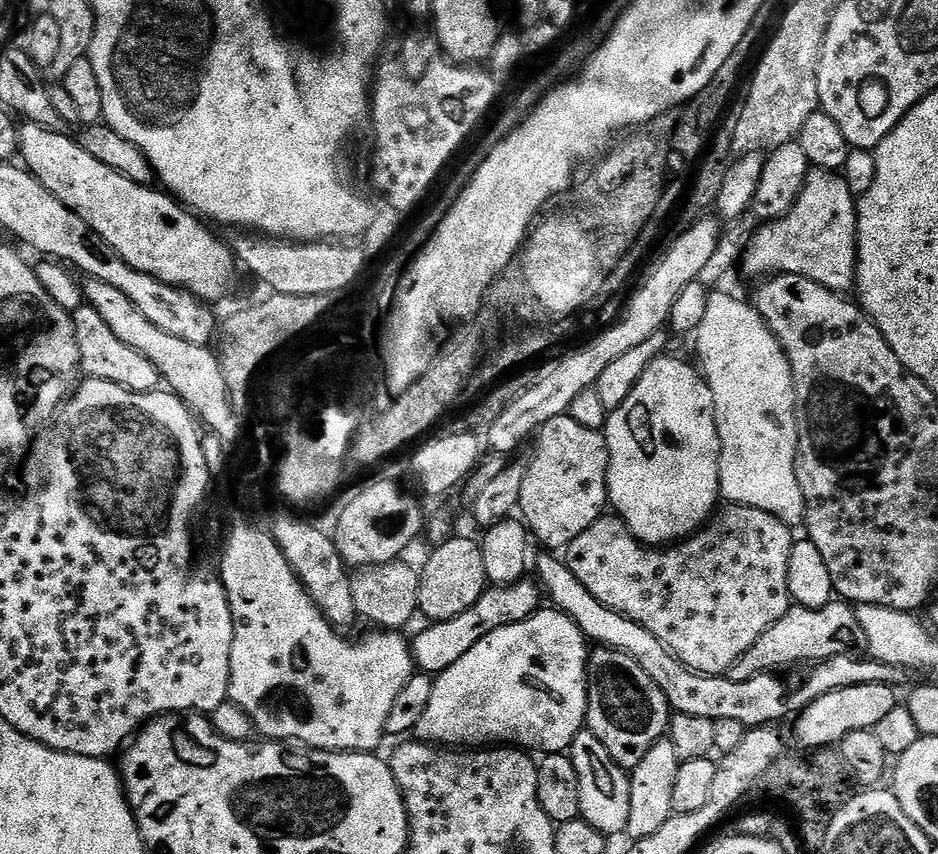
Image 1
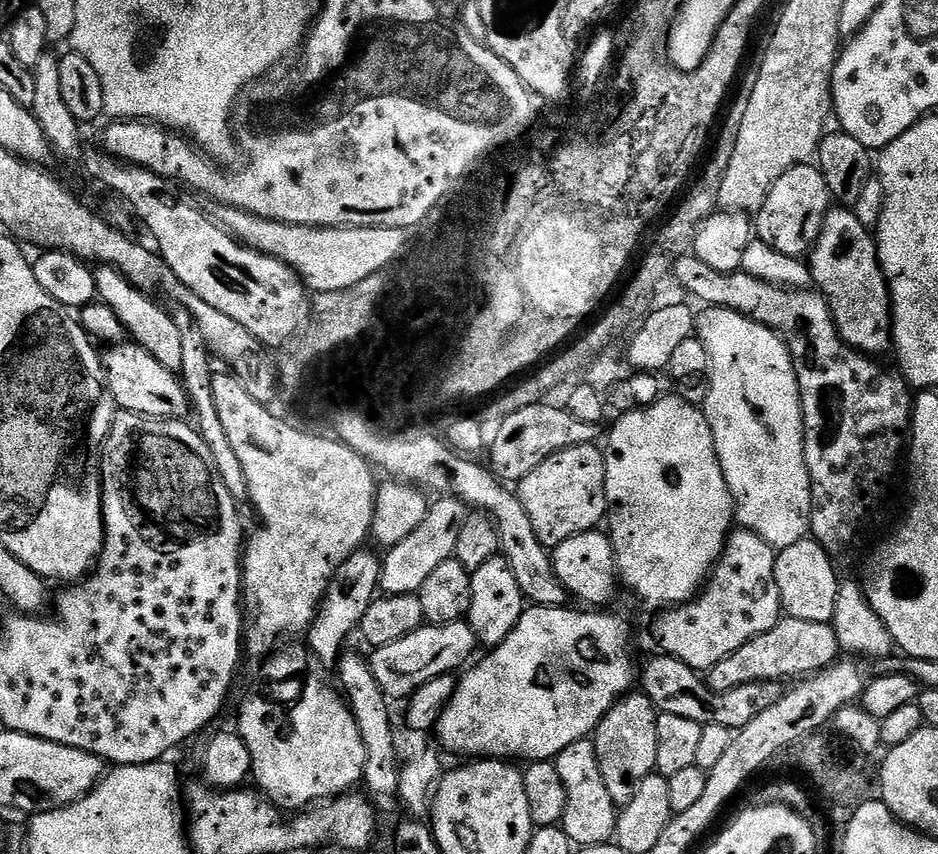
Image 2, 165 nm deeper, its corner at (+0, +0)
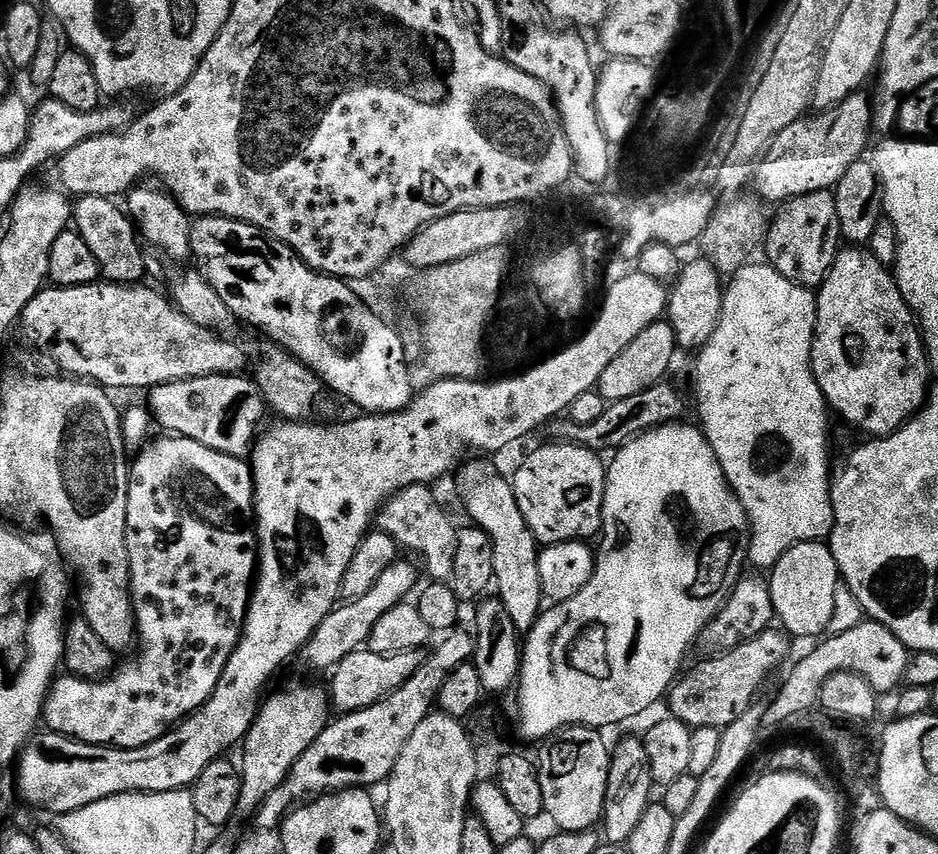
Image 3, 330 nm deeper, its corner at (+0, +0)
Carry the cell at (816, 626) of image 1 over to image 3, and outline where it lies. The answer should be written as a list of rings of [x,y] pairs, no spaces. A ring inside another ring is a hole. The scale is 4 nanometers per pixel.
[[[770,627],[758,638],[746,642],[721,656],[704,658],[697,668],[689,667],[672,685],[666,705],[671,719],[681,720],[689,728],[729,728],[748,708],[753,707],[760,687],[768,680],[768,675],[788,656],[789,637],[783,631]]]

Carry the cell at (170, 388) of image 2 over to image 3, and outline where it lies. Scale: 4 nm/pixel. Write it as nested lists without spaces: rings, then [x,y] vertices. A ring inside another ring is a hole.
[[[244,374],[199,376],[160,384],[147,393],[151,419],[155,423],[157,420],[165,433],[202,442],[202,446],[210,446],[222,454],[247,457],[261,431],[266,401],[255,379],[246,377]]]

